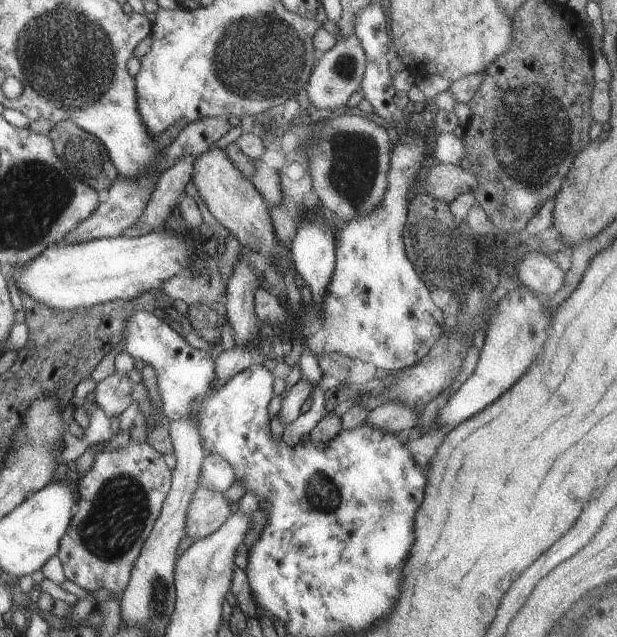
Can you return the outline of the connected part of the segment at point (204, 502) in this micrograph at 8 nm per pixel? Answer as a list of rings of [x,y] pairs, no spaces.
[[[198,484],[187,510],[185,535],[196,541],[213,534],[229,518],[231,504],[221,492]]]

